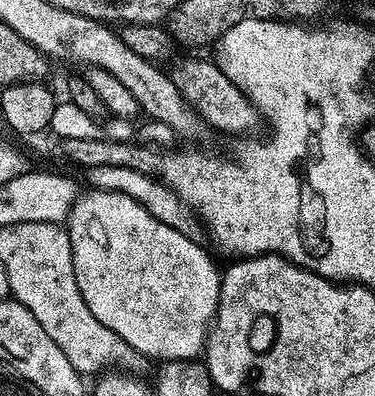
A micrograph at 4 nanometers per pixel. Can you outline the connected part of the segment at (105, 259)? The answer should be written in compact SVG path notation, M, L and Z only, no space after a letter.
M90 189L87 192L86 196L83 194L77 198L68 218L70 244L72 245L72 265L76 273L76 285L80 285L80 297L84 297L84 305L88 305L88 309L92 309L92 317L96 317L96 321L100 321L100 325L112 329L112 333L116 333L116 337L123 339L133 351L137 351L147 360L158 359L157 361L162 363L197 360L203 354L214 315L218 311L218 298L222 284L220 267L217 267L210 260L209 253L205 251L207 248L203 244L184 237L184 233L176 233L176 229L164 225L164 221L156 221L156 217L152 217L152 213L148 213L148 209L144 209L144 205L132 201L132 197L124 197L124 193L119 191Z

